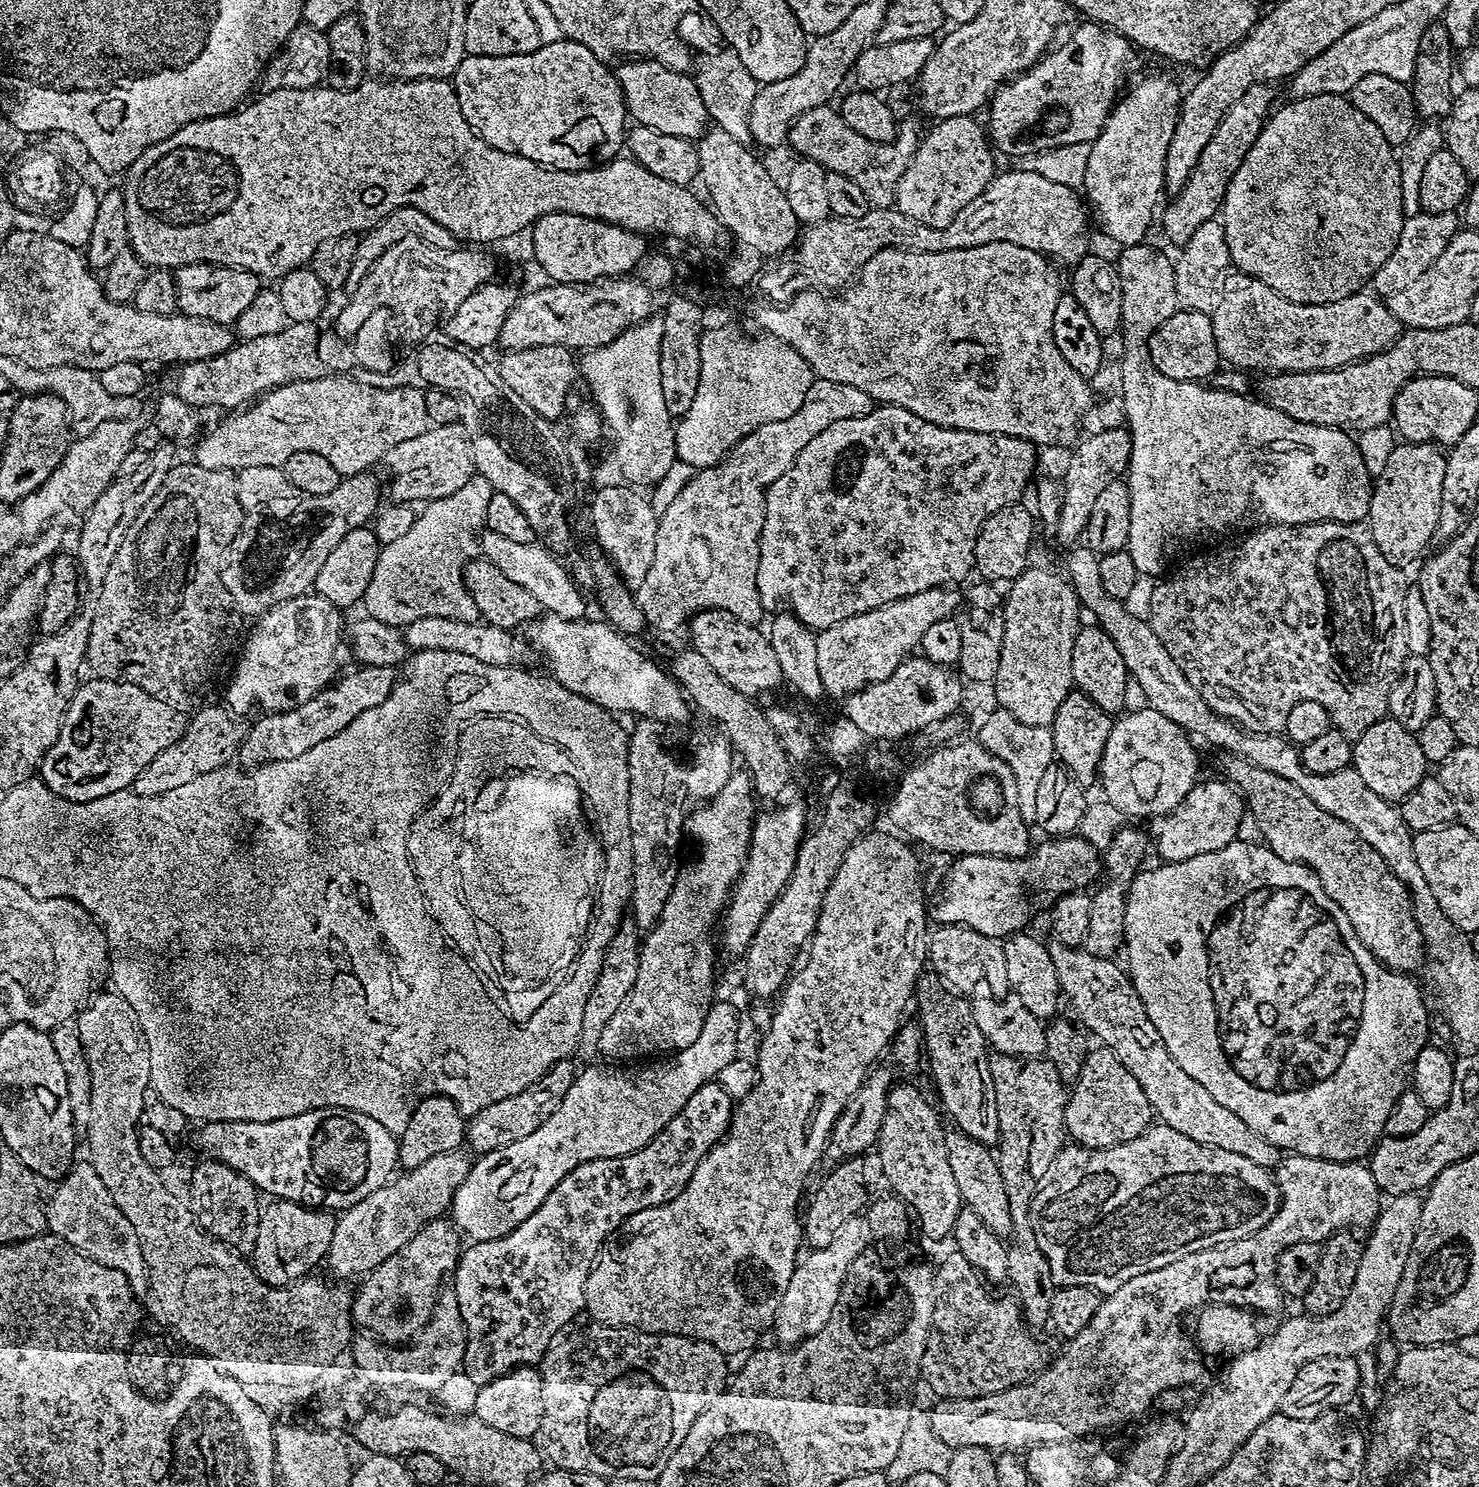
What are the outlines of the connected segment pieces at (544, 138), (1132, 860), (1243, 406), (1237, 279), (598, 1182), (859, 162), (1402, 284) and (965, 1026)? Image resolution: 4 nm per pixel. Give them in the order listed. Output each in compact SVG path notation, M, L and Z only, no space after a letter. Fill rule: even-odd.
M559 38L541 43L538 50L530 54L514 54L513 56L469 56L465 55L464 61L458 66L455 76L451 77L452 85L458 94L458 106L462 114L468 119L472 127L480 133L480 137L486 143L494 146L498 150L516 152L520 156L530 158L539 164L545 164L558 170L586 170L587 168L597 168L599 164L606 164L609 160L615 160L621 155L626 144L626 125L630 120L628 105L624 99L624 90L616 81L615 71L605 61L599 60L586 46L567 38Z
M1127 826L1117 831L1106 845L1106 851L1102 856L1102 866L1106 871L1106 876L1108 872L1108 881L1104 885L1103 883L1099 885L1101 888L1098 892L1091 893L1090 931L1082 945L1087 952L1094 954L1094 958L1111 960L1119 957L1119 952L1121 955L1125 947L1128 888L1136 877L1136 873L1141 871L1143 864L1140 863L1143 862L1148 848L1150 852L1150 836L1148 840L1147 834L1142 829L1127 828Z
M1148 242L1141 244L1130 245L1125 247L1120 253L1120 260L1118 259L1118 267L1120 269L1120 277L1122 278L1122 318L1124 323L1120 325L1118 333L1119 339L1124 339L1124 354L1122 356L1122 364L1120 366L1120 390L1119 395L1123 397L1124 404L1126 406L1127 429L1132 433L1132 461L1128 464L1128 470L1126 473L1126 483L1130 490L1131 496L1131 520L1130 520L1130 538L1128 539L1127 552L1130 554L1130 558L1134 558L1134 564L1139 572L1143 575L1153 578L1160 578L1165 575L1173 567L1172 559L1187 546L1191 540L1196 540L1199 536L1208 536L1211 532L1232 532L1235 528L1244 528L1243 530L1252 530L1257 526L1267 526L1269 524L1313 524L1314 522L1322 522L1323 520L1333 520L1334 522L1342 522L1343 524L1355 524L1363 521L1368 516L1368 508L1372 505L1372 490L1374 487L1373 477L1368 475L1366 470L1366 462L1362 458L1360 453L1360 445L1349 433L1345 432L1343 428L1327 428L1326 426L1318 426L1317 424L1307 424L1306 422L1298 422L1294 418L1290 418L1290 414L1282 414L1282 410L1278 410L1274 406L1270 406L1263 399L1257 398L1257 400L1251 400L1251 395L1242 392L1227 392L1221 388L1215 386L1205 386L1203 383L1194 380L1175 380L1174 378L1166 378L1166 374L1162 374L1155 366L1152 365L1152 360L1148 356L1148 343L1150 338L1154 334L1154 330L1158 330L1158 326L1162 326L1162 322L1166 322L1166 318L1170 318L1180 308L1178 302L1178 286L1176 285L1176 264L1174 260L1171 260L1164 252L1159 252L1156 248L1151 248Z
M1239 270L1229 271L1224 283L1224 300L1212 316L1220 359L1236 370L1268 368L1276 372L1324 372L1327 368L1344 368L1358 360L1366 360L1396 343L1402 325L1387 303L1371 291L1361 290L1329 304L1299 304L1278 294L1266 282Z
M706 1083L645 1148L632 1152L629 1156L582 1162L582 1166L570 1170L570 1174L566 1174L566 1178L562 1178L562 1182L558 1182L558 1186L550 1190L546 1202L542 1202L542 1206L538 1206L538 1210L534 1210L534 1214L530 1214L526 1222L510 1230L510 1234L497 1240L469 1243L463 1249L454 1273L454 1304L460 1309L466 1329L463 1367L480 1376L491 1378L505 1376L515 1368L539 1365L543 1361L544 1353L553 1347L554 1341L561 1335L559 1332L579 1312L585 1311L588 1275L592 1272L592 1266L596 1263L605 1241L634 1214L662 1206L682 1194L698 1162L702 1162L705 1154L727 1135L733 1113L732 1096L720 1083Z
M823 104L802 114L788 131L787 143L803 159L814 160L828 173L842 174L855 182L870 198L873 208L890 208L895 205L896 191L906 174L918 147L918 140L912 136L897 135L890 144L870 142L862 138L858 130L851 128L835 107Z
M1421 211L1419 214L1409 215L1405 221L1404 234L1396 245L1392 259L1374 277L1374 285L1376 284L1377 288L1375 291L1381 297L1387 298L1421 283L1426 273L1442 258L1442 254L1453 247L1458 235L1456 218L1458 218L1456 212Z
M935 974L921 975L914 993L915 1003L920 1003L919 1027L926 1060L932 1063L932 1076L940 1091L943 1111L952 1118L955 1127L989 1146L999 1145L998 1098L994 1098L994 1078L990 1070L990 1045L978 1030L977 1009L972 1009L971 999L949 990Z

